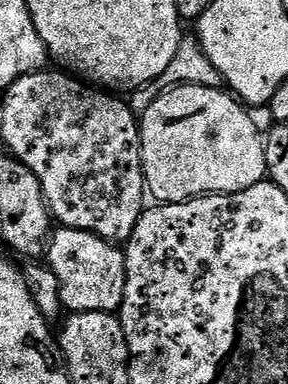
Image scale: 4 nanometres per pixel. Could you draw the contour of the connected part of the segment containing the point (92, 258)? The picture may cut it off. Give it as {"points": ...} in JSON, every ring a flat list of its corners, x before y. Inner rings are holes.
{"points":[[57,227,46,245,46,264,58,278,60,303,69,313,119,313,124,301,126,266,123,251,113,241,98,238,93,232]]}

